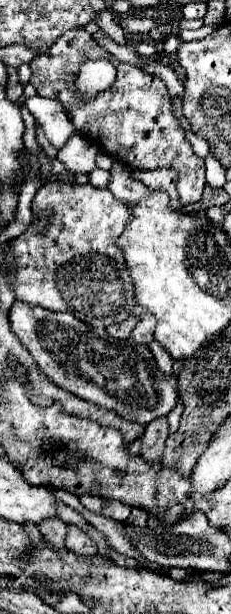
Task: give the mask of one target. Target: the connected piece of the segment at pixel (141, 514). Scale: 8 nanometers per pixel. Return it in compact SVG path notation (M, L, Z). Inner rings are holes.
M133 509L131 511L131 515L129 515L129 519L125 521L129 527L135 527L135 529L145 529L145 525L147 525L147 513L143 511L143 509Z

